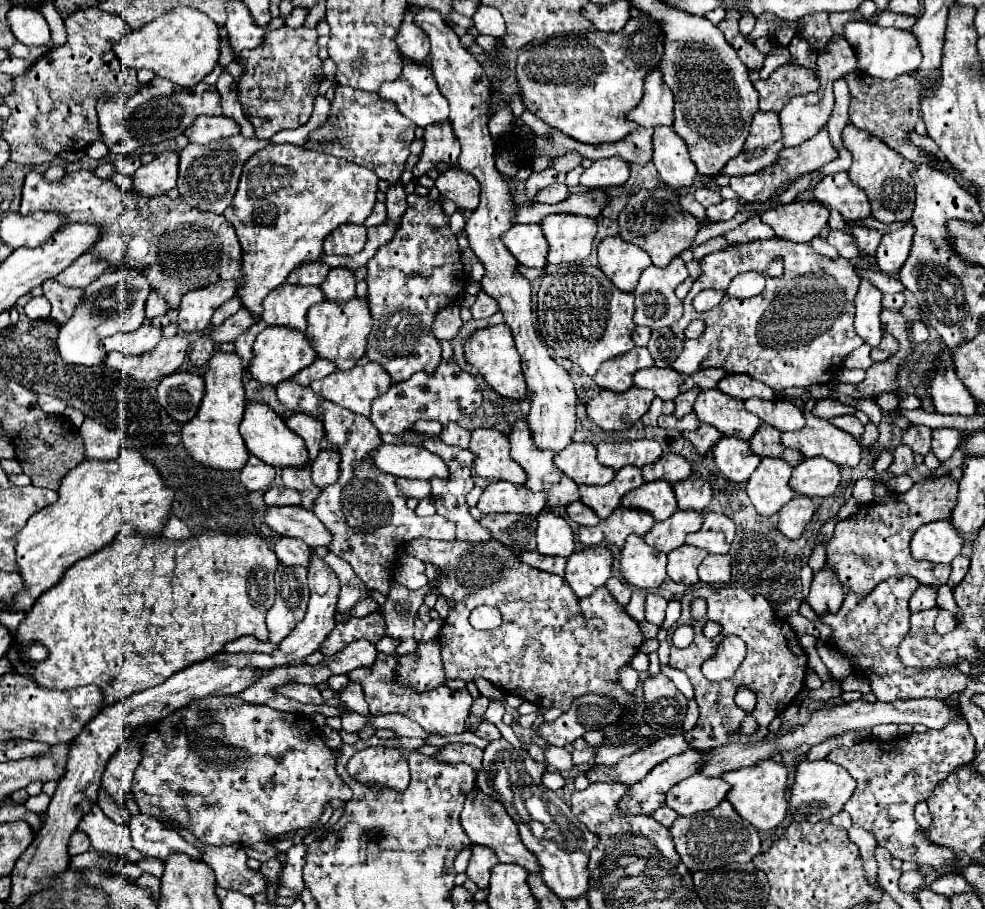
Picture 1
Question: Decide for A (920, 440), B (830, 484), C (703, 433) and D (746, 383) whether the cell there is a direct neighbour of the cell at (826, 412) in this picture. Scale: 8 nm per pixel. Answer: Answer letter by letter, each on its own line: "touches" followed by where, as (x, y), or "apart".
A: apart
B: apart
C: apart
D: apart

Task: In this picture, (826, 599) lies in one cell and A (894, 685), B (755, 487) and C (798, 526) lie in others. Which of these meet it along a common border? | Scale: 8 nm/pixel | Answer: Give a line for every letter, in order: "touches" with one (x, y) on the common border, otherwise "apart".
A: touches (838, 610)
B: apart
C: apart

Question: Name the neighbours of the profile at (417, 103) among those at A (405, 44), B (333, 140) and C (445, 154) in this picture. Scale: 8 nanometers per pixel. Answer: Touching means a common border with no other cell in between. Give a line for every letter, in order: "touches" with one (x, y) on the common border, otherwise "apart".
A: touches (413, 59)
B: touches (397, 108)
C: touches (436, 122)

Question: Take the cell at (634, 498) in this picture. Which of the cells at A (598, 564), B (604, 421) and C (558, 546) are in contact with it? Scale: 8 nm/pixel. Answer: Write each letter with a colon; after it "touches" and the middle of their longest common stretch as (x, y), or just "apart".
A: apart
B: apart
C: apart

